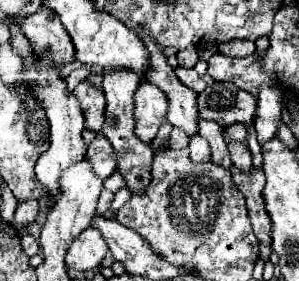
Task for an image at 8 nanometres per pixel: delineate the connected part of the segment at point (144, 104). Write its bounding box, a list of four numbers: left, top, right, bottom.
[135,81,167,143]

